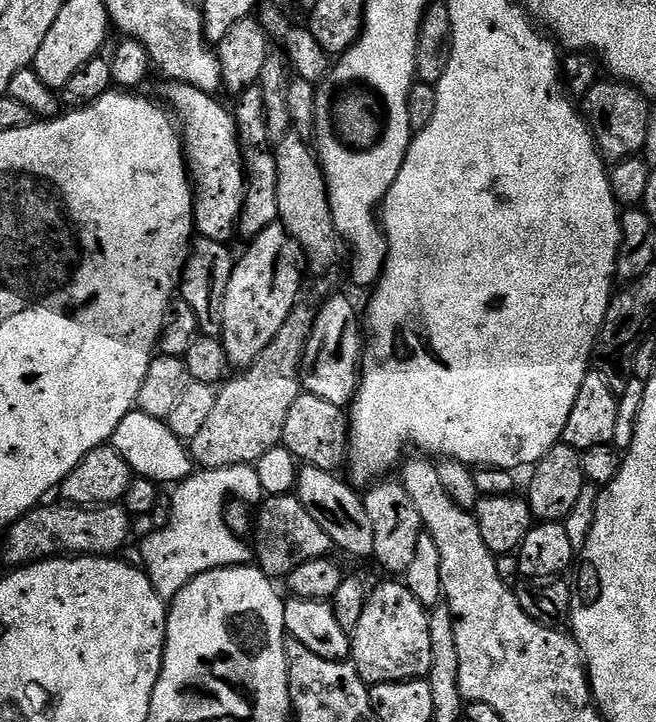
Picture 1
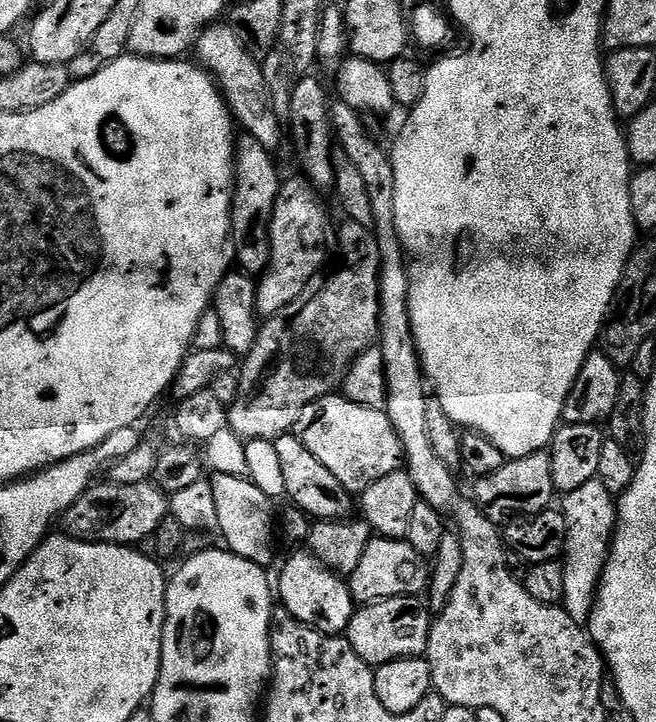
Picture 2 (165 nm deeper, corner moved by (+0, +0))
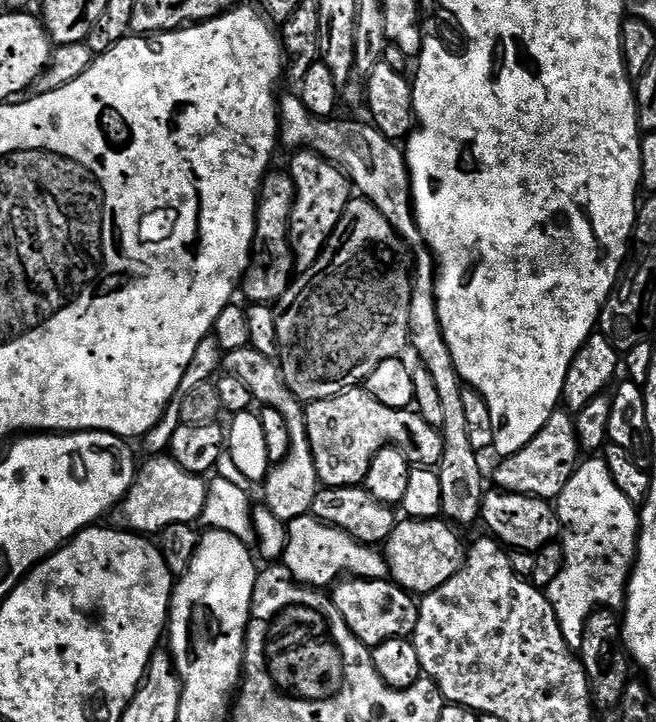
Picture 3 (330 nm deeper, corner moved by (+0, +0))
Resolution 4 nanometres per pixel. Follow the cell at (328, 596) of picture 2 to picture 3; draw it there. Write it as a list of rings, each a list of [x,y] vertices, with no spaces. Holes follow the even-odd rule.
[[[299,516],[287,521],[286,527],[288,541],[282,564],[299,584],[307,584],[317,590],[328,590],[341,578],[383,580],[388,576],[388,562],[383,551],[371,544],[359,544],[350,534],[323,524],[317,516]]]

